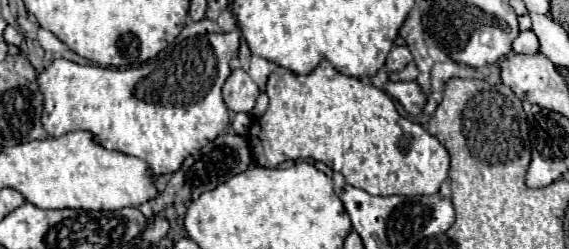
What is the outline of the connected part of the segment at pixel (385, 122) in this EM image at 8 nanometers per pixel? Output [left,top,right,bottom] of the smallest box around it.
[249,61,447,195]

